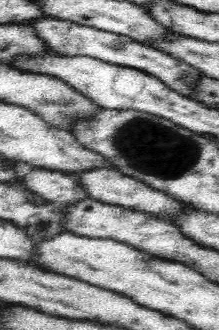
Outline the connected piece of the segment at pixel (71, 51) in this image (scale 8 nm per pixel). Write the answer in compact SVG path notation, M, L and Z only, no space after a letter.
M49 16L33 27L35 27L40 38L46 42L49 49L60 57L78 57L84 55L110 65L119 65L120 67L128 67L130 69L134 68L159 79L168 89L176 92L176 94L195 102L199 101L197 90L199 89L198 83L200 83L203 73L196 66L192 66L170 53L158 50L154 46L138 43L126 36L77 25L72 21L56 20Z

